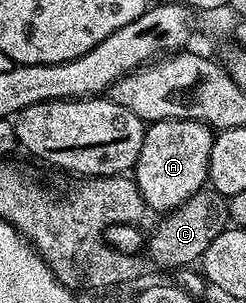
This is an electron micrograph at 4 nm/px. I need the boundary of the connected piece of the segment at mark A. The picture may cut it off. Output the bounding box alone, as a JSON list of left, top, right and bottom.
[132,118,214,207]

